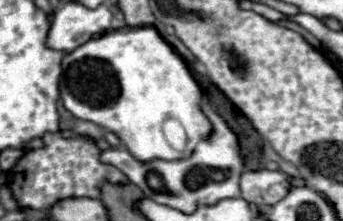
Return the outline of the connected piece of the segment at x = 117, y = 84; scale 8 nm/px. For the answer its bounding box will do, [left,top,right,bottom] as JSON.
[60,26,212,162]

